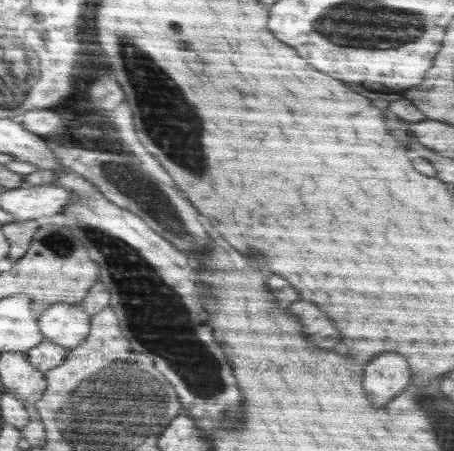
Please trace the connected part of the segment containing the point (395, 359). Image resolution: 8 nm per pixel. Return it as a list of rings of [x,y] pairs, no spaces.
[[[381,352],[367,362],[363,388],[375,406],[383,406],[407,386],[409,376],[409,364],[401,354]]]

